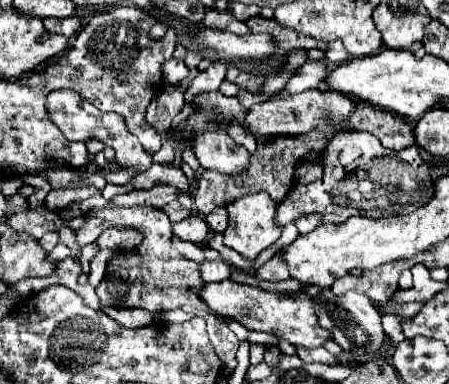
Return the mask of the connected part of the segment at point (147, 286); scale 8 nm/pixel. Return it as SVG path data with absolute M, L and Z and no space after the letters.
M135 206L135 208L115 208L109 218L105 218L105 228L137 228L143 234L143 242L137 254L121 254L113 258L107 266L105 278L101 284L95 288L97 296L101 298L103 306L123 306L123 308L143 308L149 312L165 312L165 310L175 310L183 308L185 310L195 310L195 312L207 312L216 318L221 318L228 328L242 340L247 340L248 330L236 320L231 320L213 310L209 310L189 288L191 286L201 286L201 276L199 276L199 266L197 262L187 260L181 256L177 250L171 246L171 220L167 218L165 212L157 208L145 208L145 206Z

